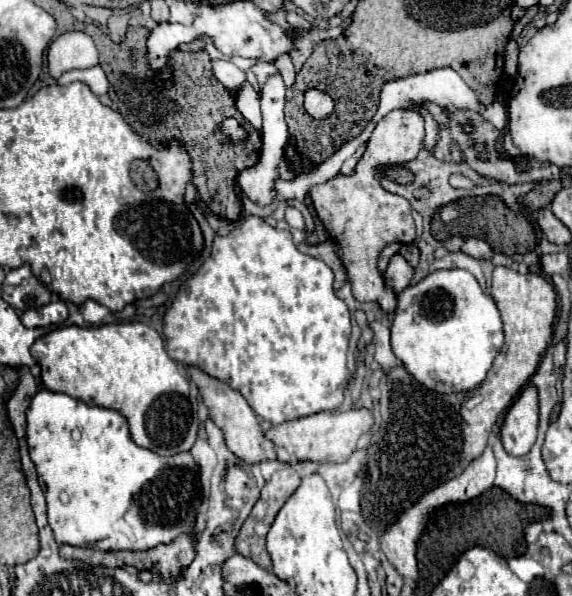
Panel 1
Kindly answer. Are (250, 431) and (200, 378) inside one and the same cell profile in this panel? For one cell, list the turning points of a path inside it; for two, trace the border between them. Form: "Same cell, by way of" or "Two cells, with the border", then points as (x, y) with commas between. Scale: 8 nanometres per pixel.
Same cell, by way of (222, 406)

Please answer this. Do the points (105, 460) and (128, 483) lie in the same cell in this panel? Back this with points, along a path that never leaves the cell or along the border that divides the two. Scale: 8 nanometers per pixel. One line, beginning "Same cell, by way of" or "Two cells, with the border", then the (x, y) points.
Same cell, by way of (113, 471)

